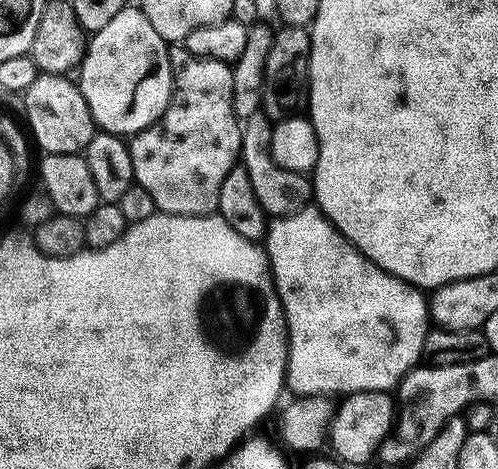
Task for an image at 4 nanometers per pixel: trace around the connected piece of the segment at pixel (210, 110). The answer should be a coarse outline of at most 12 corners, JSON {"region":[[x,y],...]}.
{"region":[[169,51],[169,106],[129,140],[160,213],[210,216],[241,156],[232,65]]}

